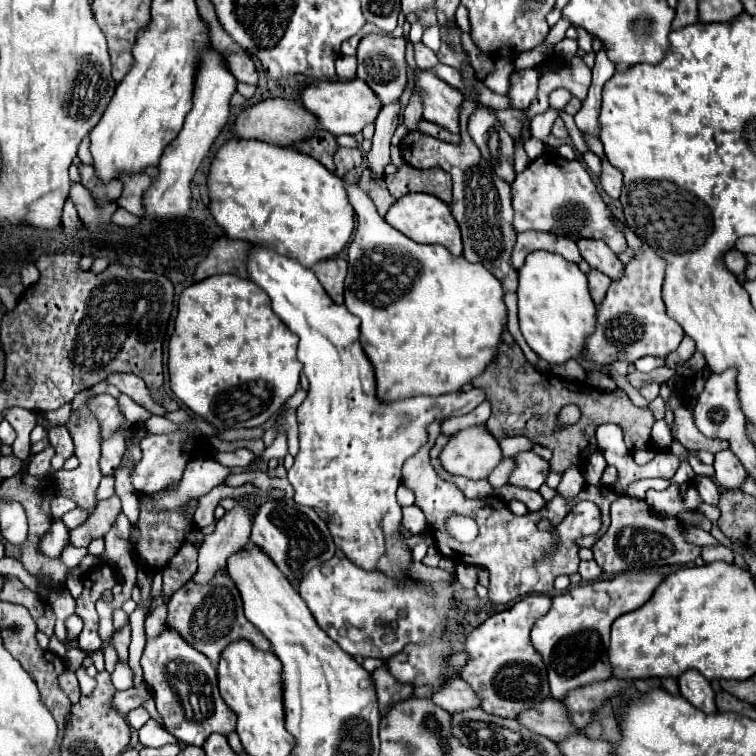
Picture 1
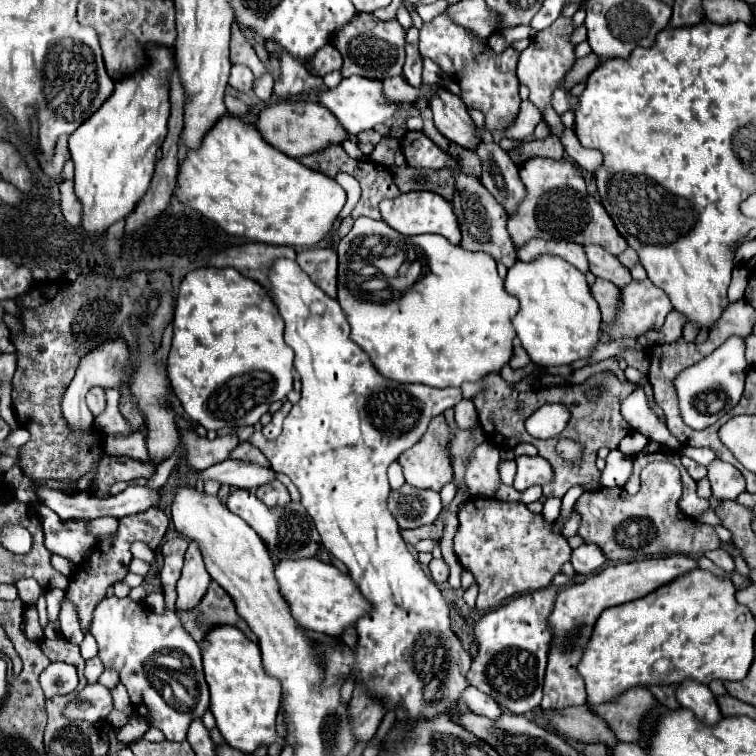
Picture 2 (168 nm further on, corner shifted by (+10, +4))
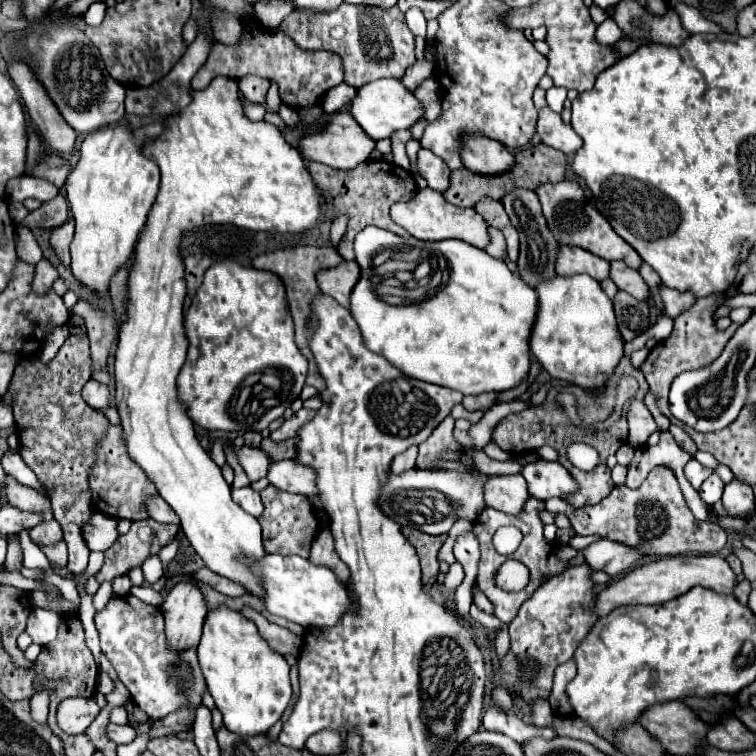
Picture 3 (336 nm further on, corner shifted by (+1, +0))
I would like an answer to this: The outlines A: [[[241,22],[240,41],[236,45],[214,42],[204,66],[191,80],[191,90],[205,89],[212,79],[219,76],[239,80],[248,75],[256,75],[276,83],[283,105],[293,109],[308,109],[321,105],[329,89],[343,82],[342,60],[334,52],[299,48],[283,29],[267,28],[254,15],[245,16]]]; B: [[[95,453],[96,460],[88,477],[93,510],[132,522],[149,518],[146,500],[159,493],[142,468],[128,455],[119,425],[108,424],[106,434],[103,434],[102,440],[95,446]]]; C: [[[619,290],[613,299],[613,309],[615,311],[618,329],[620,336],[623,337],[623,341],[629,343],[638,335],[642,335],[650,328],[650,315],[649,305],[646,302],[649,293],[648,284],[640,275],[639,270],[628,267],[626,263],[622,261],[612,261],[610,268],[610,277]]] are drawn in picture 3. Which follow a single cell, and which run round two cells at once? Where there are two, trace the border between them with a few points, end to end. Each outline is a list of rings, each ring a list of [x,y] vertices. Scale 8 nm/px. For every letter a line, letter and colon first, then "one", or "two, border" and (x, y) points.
A: one
B: one
C: two, border (619, 290), (624, 290), (645, 302)

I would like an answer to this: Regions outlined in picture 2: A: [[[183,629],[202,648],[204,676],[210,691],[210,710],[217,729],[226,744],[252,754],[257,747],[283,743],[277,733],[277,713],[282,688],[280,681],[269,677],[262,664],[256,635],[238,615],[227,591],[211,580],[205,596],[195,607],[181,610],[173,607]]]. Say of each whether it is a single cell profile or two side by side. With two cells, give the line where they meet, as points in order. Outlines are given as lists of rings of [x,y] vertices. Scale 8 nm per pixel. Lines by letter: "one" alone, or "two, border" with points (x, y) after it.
A: two, border (257, 643), (236, 626), (224, 624), (213, 628), (204, 637), (201, 646)

